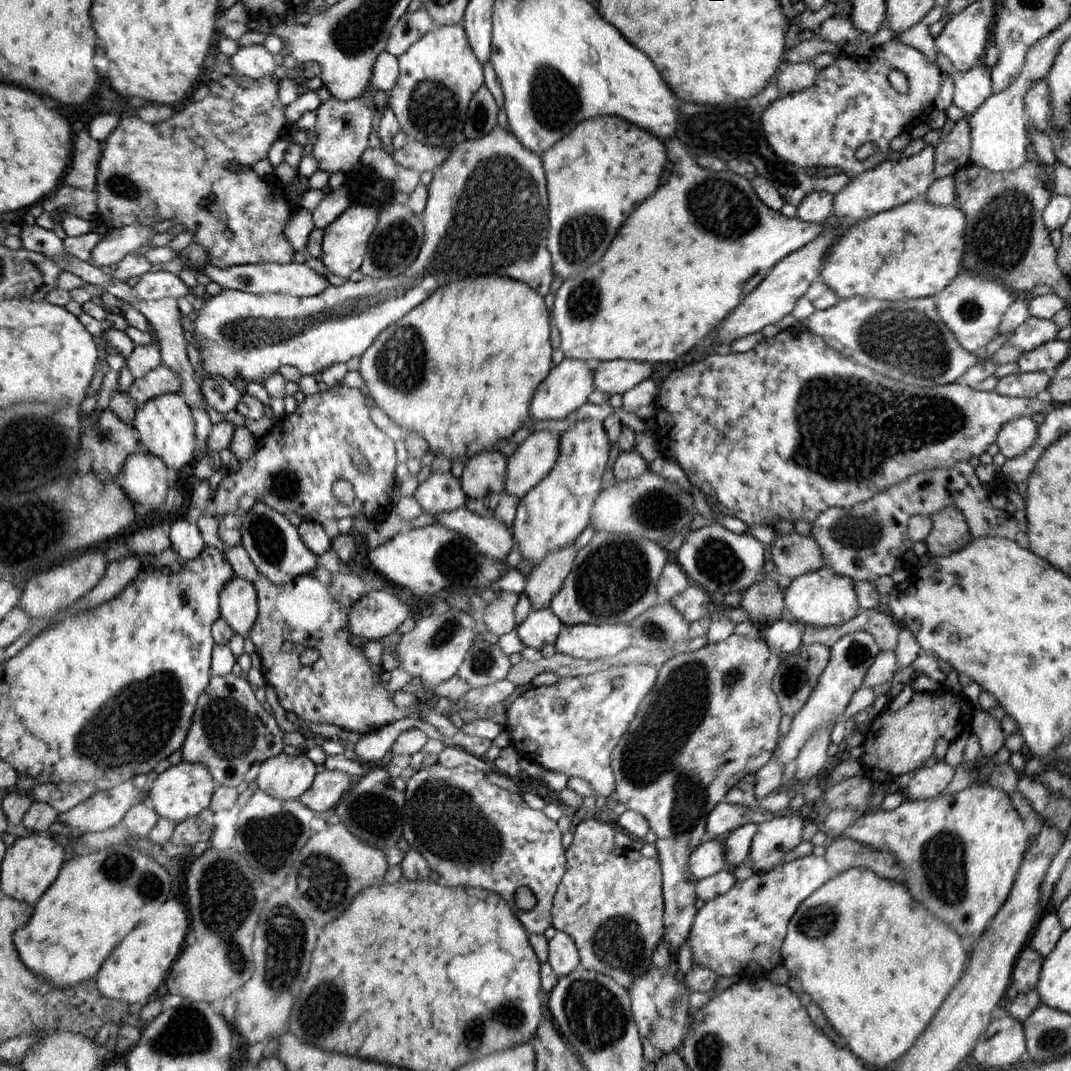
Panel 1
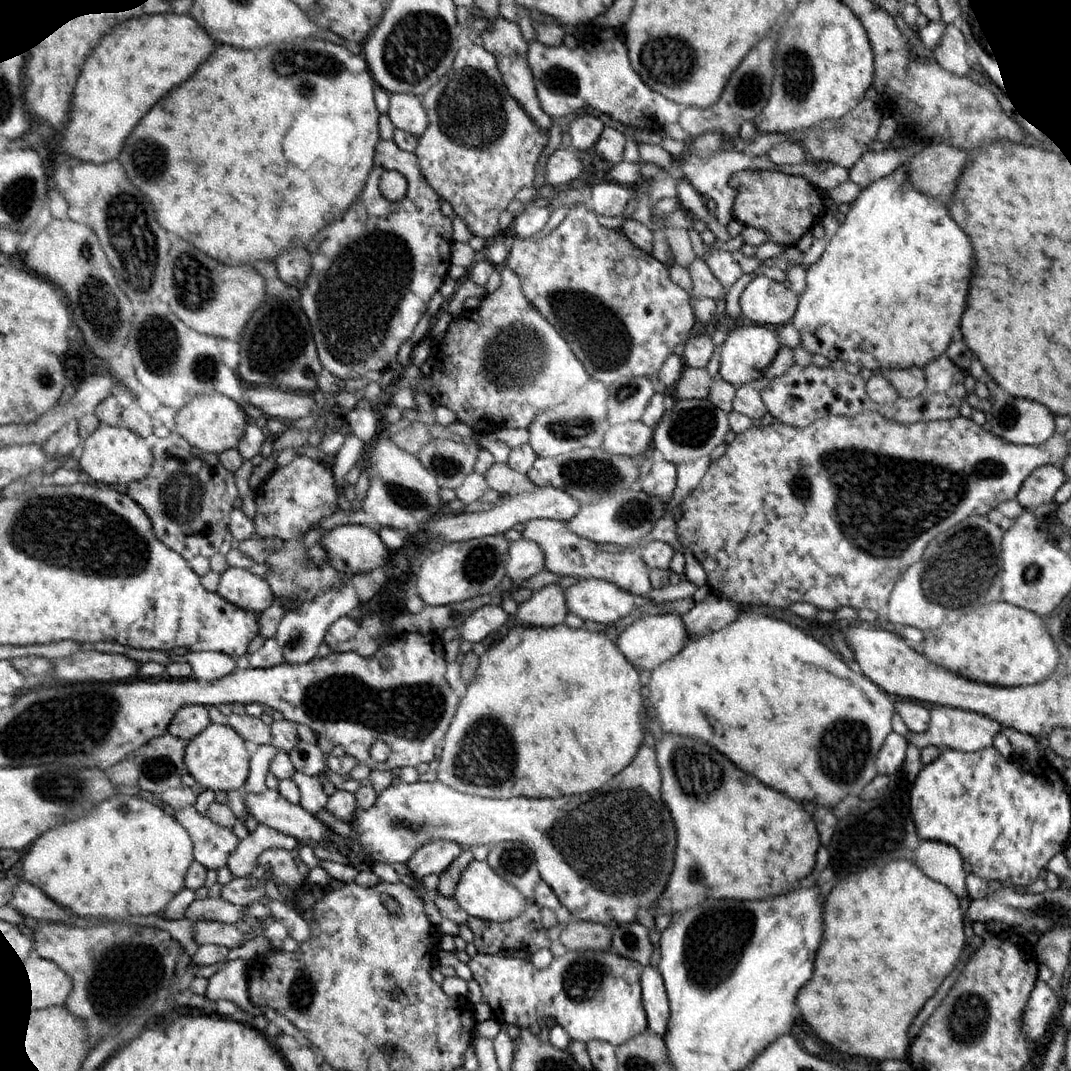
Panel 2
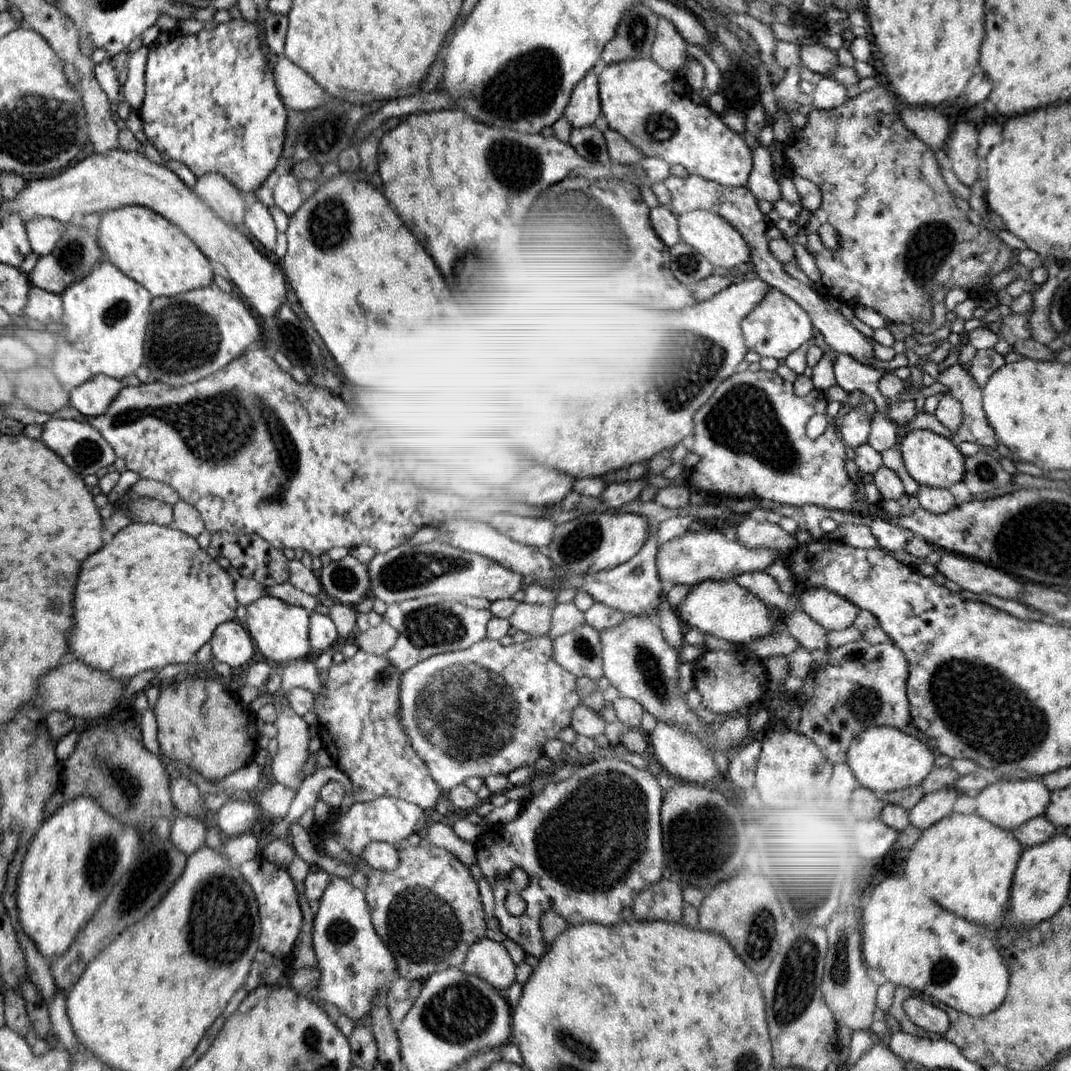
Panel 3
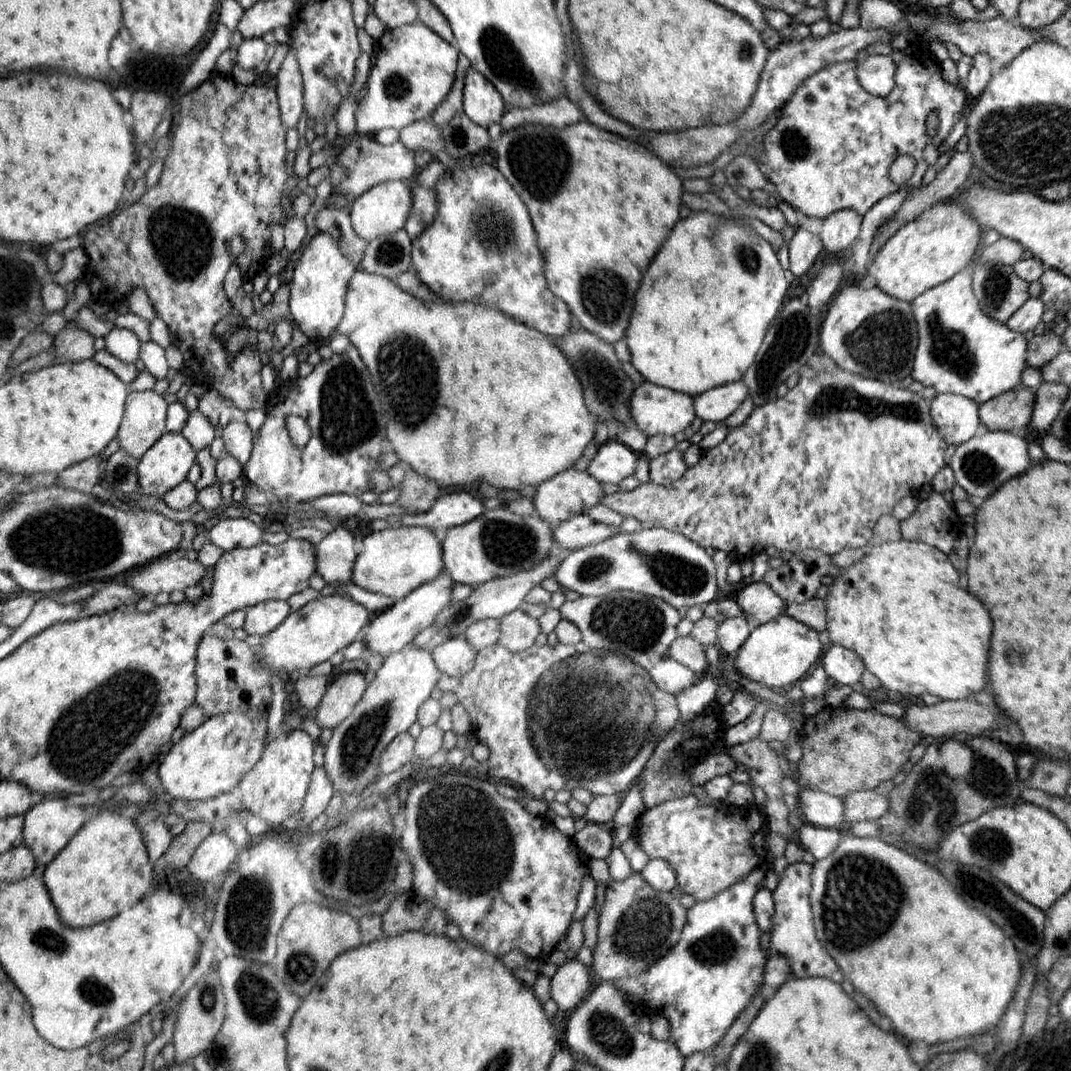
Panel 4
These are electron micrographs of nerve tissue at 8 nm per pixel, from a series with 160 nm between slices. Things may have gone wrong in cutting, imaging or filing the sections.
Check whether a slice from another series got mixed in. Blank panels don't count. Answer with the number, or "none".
none

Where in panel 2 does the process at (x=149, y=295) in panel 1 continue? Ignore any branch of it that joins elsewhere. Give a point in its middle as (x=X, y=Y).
(x=240, y=891)

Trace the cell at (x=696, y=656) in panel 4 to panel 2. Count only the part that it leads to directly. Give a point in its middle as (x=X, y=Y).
(x=627, y=396)

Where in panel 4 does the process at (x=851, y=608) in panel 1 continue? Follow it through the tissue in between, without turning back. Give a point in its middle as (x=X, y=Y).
(x=776, y=654)

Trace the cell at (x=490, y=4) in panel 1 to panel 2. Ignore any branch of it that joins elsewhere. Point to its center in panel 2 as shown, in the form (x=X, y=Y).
(x=655, y=1002)

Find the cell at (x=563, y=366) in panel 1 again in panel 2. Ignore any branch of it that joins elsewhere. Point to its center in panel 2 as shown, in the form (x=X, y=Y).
(x=645, y=643)

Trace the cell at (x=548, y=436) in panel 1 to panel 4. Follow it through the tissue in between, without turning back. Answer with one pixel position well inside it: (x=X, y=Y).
(x=613, y=461)

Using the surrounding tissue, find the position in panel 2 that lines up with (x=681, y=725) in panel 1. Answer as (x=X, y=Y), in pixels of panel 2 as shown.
(x=594, y=318)

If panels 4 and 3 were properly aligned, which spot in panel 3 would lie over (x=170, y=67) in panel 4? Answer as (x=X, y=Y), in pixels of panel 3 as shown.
(x=929, y=102)

